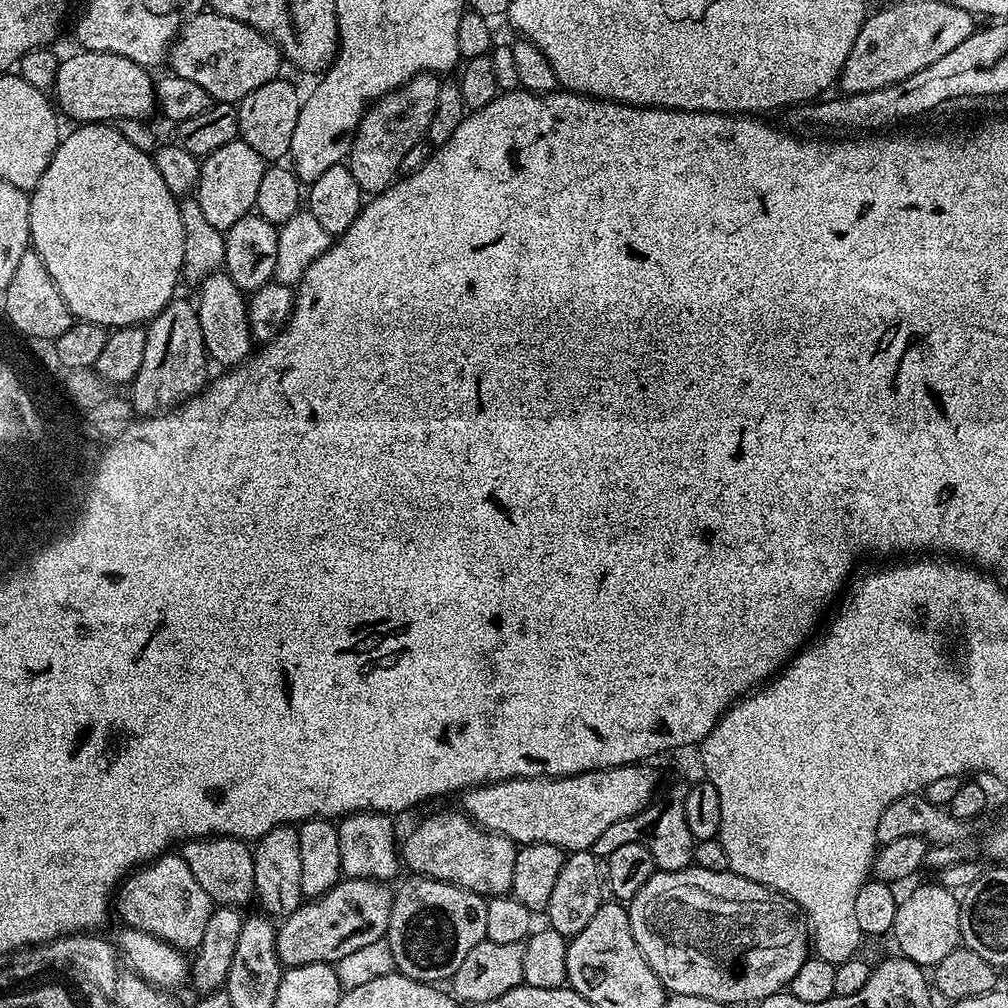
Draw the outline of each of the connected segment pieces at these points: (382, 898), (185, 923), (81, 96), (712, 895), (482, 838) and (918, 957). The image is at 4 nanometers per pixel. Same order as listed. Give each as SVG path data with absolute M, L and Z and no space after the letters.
M341 878L329 892L309 899L294 914L279 921L276 953L281 965L285 969L307 964L334 966L353 950L385 939L390 926L393 895L393 889L383 880Z
M178 854L158 856L135 869L124 877L114 893L115 915L117 912L127 927L154 934L181 950L199 948L213 907L210 894L198 886L198 878L190 874L190 866Z
M76 50L73 56L64 56L61 59L58 70L56 71L56 86L54 89L54 104L61 113L64 112L70 119L76 120L72 122L79 122L80 124L91 124L93 122L119 122L126 118L134 118L135 120L148 120L157 115L158 109L156 106L156 86L154 83L153 73L149 69L143 68L138 62L132 62L130 58L122 58L122 54L110 54L109 52L86 52L83 50Z
M689 866L677 872L661 872L659 870L634 894L632 899L627 901L628 921L630 930L634 934L634 942L638 942L638 950L646 958L650 970L658 974L658 978L663 982L665 989L669 993L678 994L702 994L702 998L714 998L714 1002L722 1002L725 1006L732 1004L751 1005L757 1000L765 1000L768 996L773 996L775 992L783 992L787 989L789 982L798 974L802 962L806 962L810 955L810 925L794 901L786 898L781 892L770 890L764 884L750 882L750 878L742 878L737 872L731 870L726 872L715 872L714 870L702 870L695 866Z
M463 811L436 812L433 816L426 817L405 840L403 837L402 864L409 873L429 876L435 880L476 892L485 898L507 896L511 893L514 882L514 858L517 847L518 845L510 837L497 832L489 832L487 828L480 827L475 820L469 820Z
M939 882L924 884L916 888L896 906L896 917L891 935L905 960L912 960L921 966L935 966L950 954L950 950L961 947L960 900L951 888Z

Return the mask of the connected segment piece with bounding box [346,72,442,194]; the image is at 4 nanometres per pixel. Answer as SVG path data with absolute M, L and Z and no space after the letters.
M420 72L414 79L407 80L400 88L389 92L383 100L369 107L360 121L352 149L348 152L347 166L354 174L361 193L385 192L400 176L402 158L418 141L428 135L430 122L434 122L434 110L438 110L438 90L441 77L434 72Z

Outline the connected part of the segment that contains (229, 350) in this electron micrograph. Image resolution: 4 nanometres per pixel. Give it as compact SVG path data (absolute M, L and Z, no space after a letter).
M221 270L210 274L198 286L200 297L195 297L198 322L202 326L204 351L213 365L221 364L221 369L231 370L243 364L254 351L252 327L248 321L248 302L245 293L234 286L231 276Z

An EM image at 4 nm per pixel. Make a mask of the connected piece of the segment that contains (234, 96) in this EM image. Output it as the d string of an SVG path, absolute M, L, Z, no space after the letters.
M205 10L191 16L180 29L172 41L167 63L172 64L171 75L202 86L213 101L236 104L258 86L266 86L266 82L281 75L282 57L280 47L269 36L246 26L246 22Z

